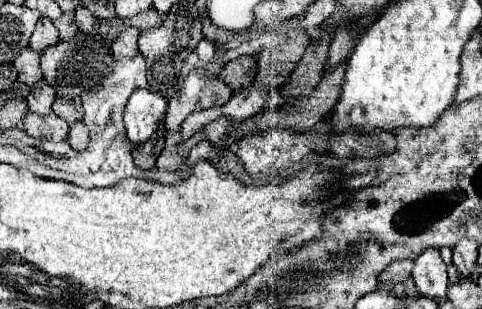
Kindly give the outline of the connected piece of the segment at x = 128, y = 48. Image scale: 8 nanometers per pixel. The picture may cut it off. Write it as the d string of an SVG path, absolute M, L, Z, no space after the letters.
M131 26L125 28L113 42L113 54L115 56L135 56L137 54L137 36L139 36L137 28L131 28Z

